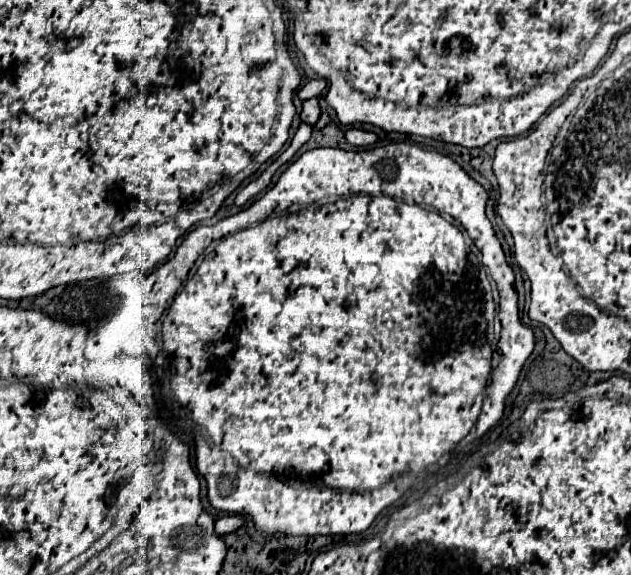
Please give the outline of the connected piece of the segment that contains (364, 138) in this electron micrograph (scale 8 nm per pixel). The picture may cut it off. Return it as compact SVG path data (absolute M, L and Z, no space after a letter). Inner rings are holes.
M357 128L347 130L345 138L353 146L371 146L371 144L377 142L377 136L373 132L365 132L365 130L357 130Z

